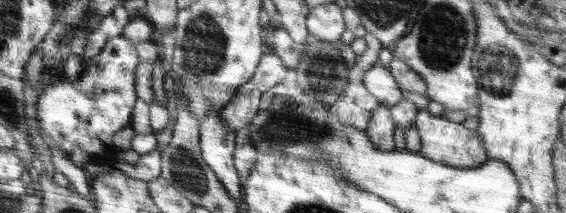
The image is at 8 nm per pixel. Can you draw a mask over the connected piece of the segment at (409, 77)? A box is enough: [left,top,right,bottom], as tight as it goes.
[388,56,431,112]

